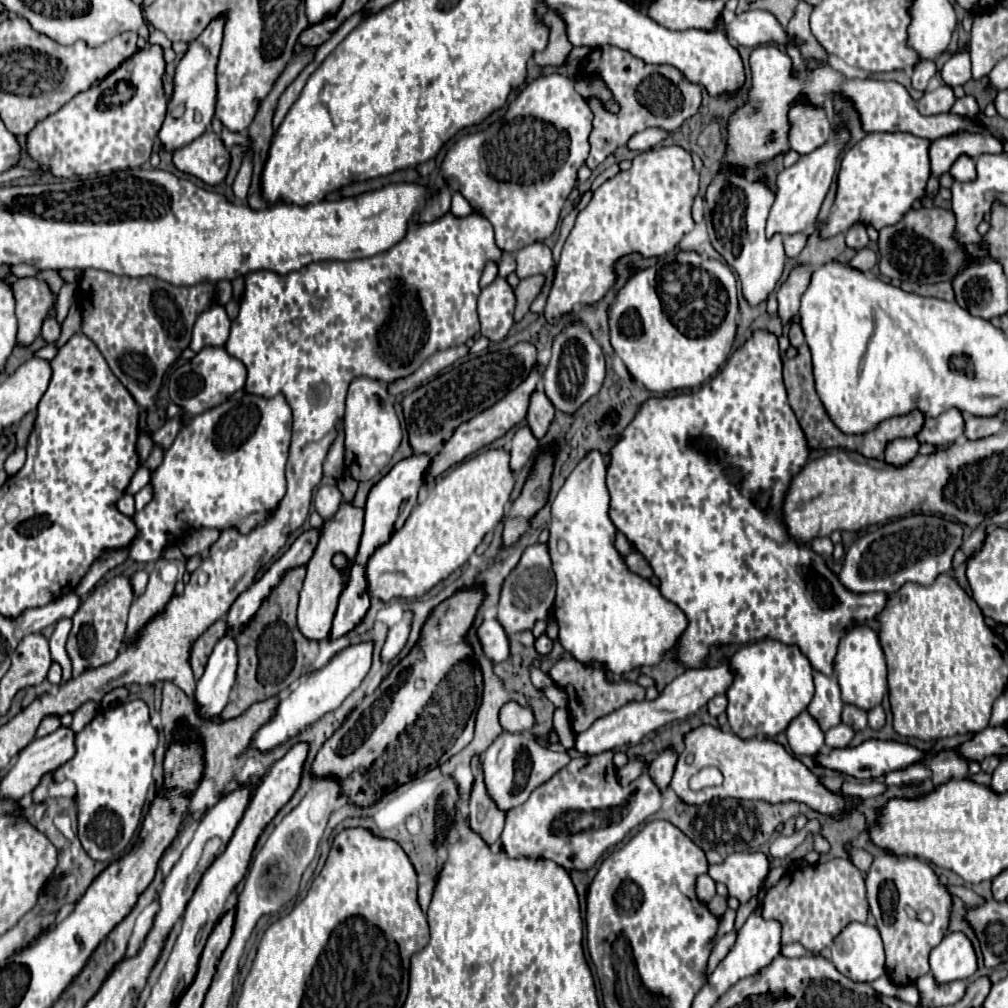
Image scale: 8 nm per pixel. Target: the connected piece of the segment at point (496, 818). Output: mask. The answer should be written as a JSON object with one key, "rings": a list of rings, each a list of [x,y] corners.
{"rings":[[[480,758],[472,760],[472,772],[474,772],[474,788],[470,796],[470,828],[478,832],[478,836],[482,836],[486,844],[496,848],[504,828],[504,812],[500,812],[494,800],[486,794],[480,770]]]}

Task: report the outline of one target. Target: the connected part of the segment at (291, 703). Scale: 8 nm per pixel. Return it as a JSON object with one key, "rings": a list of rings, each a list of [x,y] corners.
{"rings":[[[362,642],[362,644],[348,646],[346,650],[342,650],[330,664],[326,664],[324,668],[310,674],[304,682],[294,686],[284,698],[278,700],[278,706],[276,706],[272,718],[254,732],[254,736],[250,740],[250,748],[258,750],[262,754],[268,754],[274,748],[278,748],[280,744],[296,738],[302,730],[306,730],[310,724],[320,720],[326,712],[336,710],[344,702],[344,698],[360,686],[360,682],[364,680],[364,676],[370,670],[370,662],[372,662],[372,644],[370,642]]]}

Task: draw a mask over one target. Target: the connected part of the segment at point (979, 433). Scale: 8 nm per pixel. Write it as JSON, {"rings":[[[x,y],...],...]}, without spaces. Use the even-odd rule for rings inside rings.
{"rings":[[[964,416],[964,432],[968,440],[978,440],[978,438],[998,434],[1002,428],[1004,428],[1004,422],[998,416],[992,416],[992,418]]]}

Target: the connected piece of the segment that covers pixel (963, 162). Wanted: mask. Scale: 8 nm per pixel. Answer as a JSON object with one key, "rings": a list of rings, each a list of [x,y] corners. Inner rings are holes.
{"rings":[[[960,156],[960,158],[954,162],[950,174],[954,176],[954,180],[970,180],[968,174],[970,174],[972,178],[976,178],[976,176],[974,176],[974,174],[976,174],[976,168],[974,168],[972,158],[968,158],[968,156]]]}

